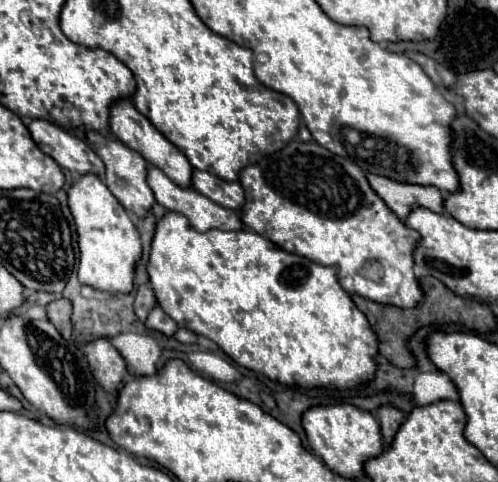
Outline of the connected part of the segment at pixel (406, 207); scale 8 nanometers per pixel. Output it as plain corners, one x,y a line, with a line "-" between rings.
365,172
369,186
375,194
393,210
401,220
417,206
425,206
433,212
445,212
443,194
435,186
413,186
407,182
393,182
391,178
381,178
379,174

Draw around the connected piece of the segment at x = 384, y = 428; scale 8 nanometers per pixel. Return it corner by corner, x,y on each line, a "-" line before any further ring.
379,406
375,410
375,416
379,420
379,426
381,426
381,434
383,434
383,440
385,442
391,442
393,434
397,432
397,428
401,426
401,422
405,420
405,414
393,406

